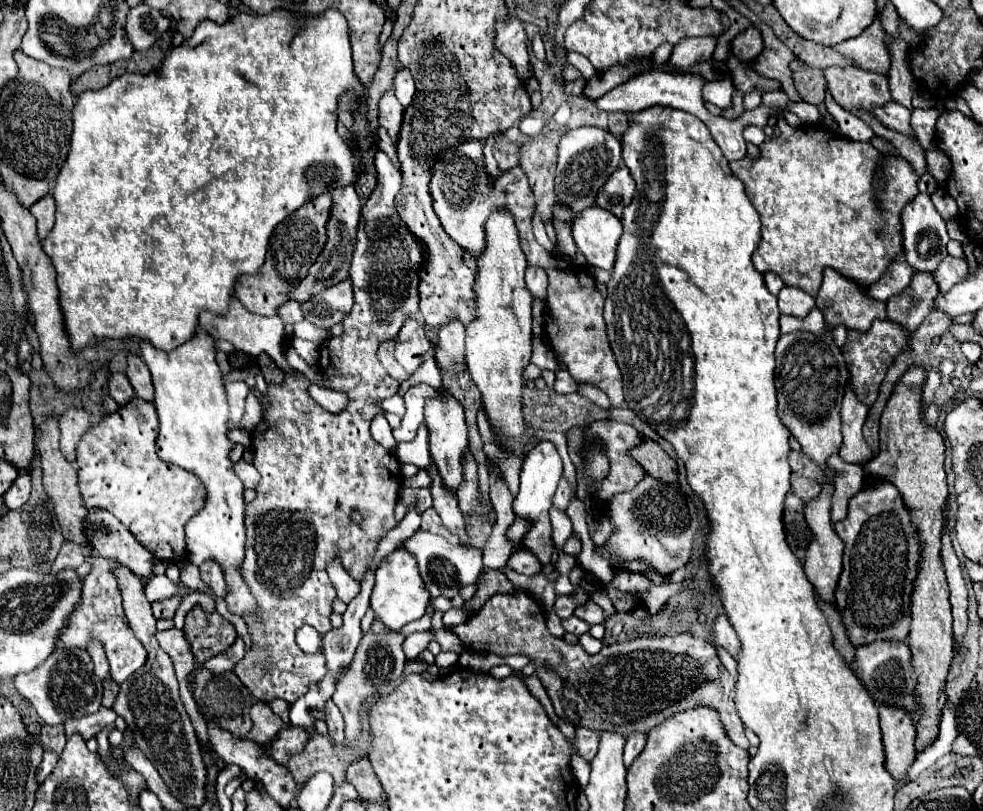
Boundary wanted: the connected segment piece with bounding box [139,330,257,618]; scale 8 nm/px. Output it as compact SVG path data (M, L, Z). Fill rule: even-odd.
M197 330L189 342L171 352L161 352L149 342L139 342L143 362L149 366L155 386L153 404L159 418L157 454L165 462L195 474L207 492L203 508L185 524L187 560L195 566L207 560L219 564L227 584L227 608L231 614L245 618L257 616L257 600L241 574L241 562L245 558L243 482L237 478L233 460L229 458L235 444L229 440L229 404L213 344L213 338L203 330Z

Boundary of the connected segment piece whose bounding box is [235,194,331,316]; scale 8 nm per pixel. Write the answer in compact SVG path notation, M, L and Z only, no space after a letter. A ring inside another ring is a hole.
M321 194L313 200L309 200L305 206L295 210L291 216L287 216L273 232L267 248L267 258L265 264L257 274L251 276L241 276L235 286L235 296L237 300L253 314L259 316L277 316L277 308L289 302L289 290L297 286L307 274L307 270L313 266L315 258L325 246L327 234L325 234L325 224L329 218L329 208L331 208L331 196Z

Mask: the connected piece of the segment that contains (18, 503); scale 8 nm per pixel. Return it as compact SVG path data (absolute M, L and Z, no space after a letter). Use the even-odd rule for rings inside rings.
M19 472L17 480L13 482L13 486L7 490L7 494L3 496L5 506L9 510L19 510L27 500L29 500L29 492L31 492L31 480L27 472Z

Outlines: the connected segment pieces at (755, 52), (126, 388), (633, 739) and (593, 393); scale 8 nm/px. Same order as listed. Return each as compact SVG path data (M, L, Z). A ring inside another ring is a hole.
M755 26L747 28L733 40L733 54L741 60L757 58L761 50L763 50L763 40L761 40L761 32Z
M113 374L109 378L109 392L111 392L111 398L119 404L119 406L125 406L127 402L131 402L135 398L135 392L127 380L127 376L123 374Z
M631 734L629 736L629 740L627 740L627 744L625 744L625 754L623 754L623 762L625 762L625 766L629 768L631 764L633 764L633 760L641 754L641 750L643 750L643 746L645 746L645 740L647 740L647 736L645 734Z
M581 384L579 386L579 390L577 390L581 396L585 396L585 398L589 398L591 402L595 402L597 406L601 406L601 408L611 408L611 404L609 404L609 398L597 388L597 386L593 386L593 384Z

